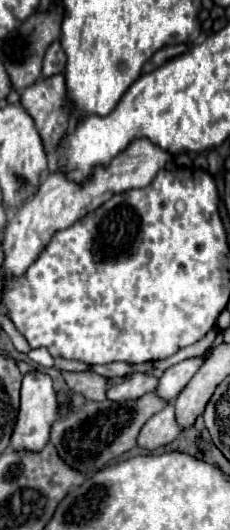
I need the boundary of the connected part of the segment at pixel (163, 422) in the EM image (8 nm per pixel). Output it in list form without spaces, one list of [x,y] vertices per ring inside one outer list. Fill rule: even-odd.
[[[166,404],[158,414],[154,414],[138,434],[138,448],[158,450],[168,446],[180,434],[180,426],[174,420],[174,404]]]

